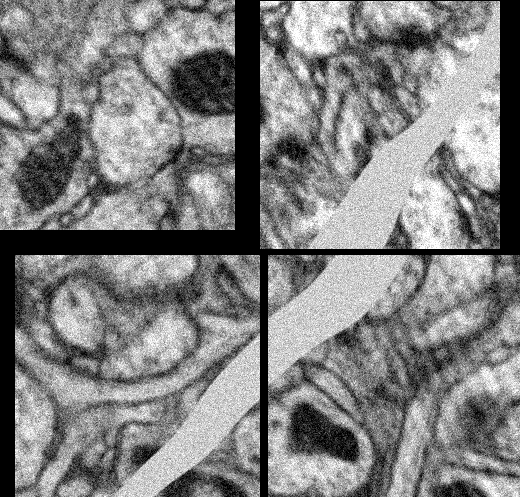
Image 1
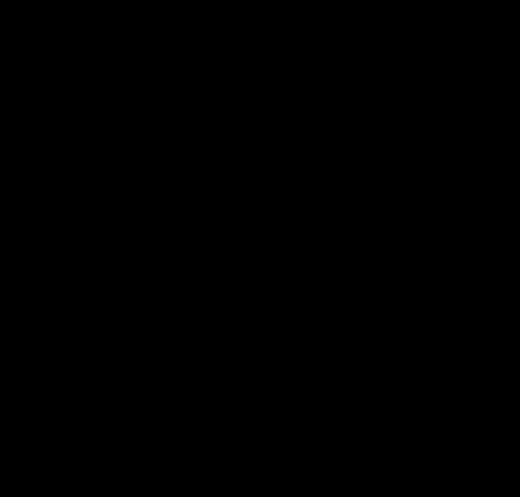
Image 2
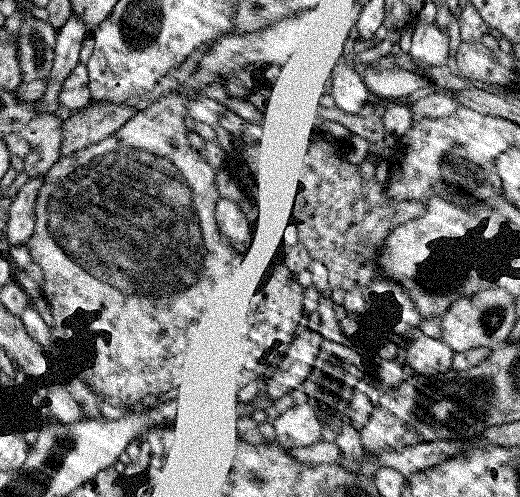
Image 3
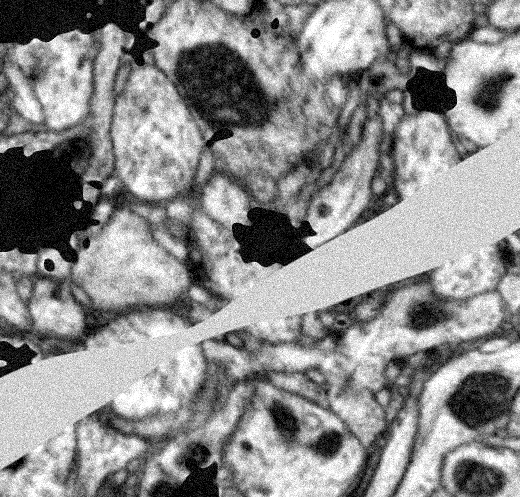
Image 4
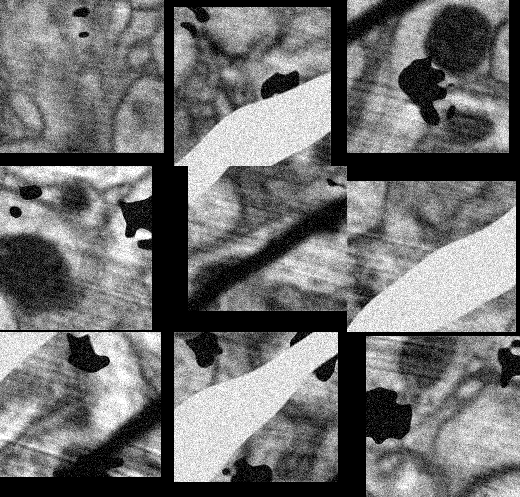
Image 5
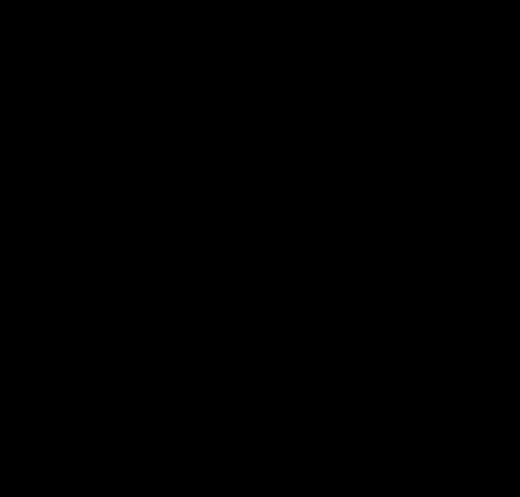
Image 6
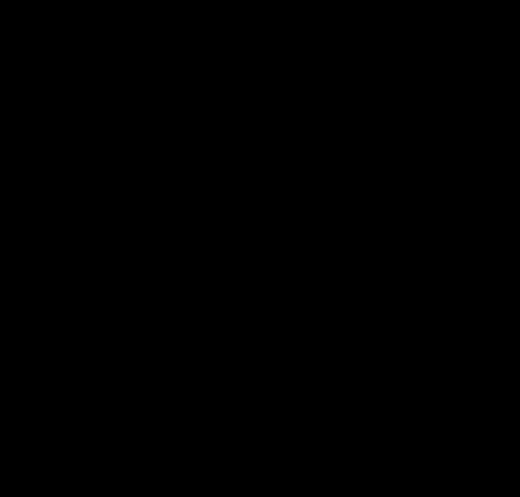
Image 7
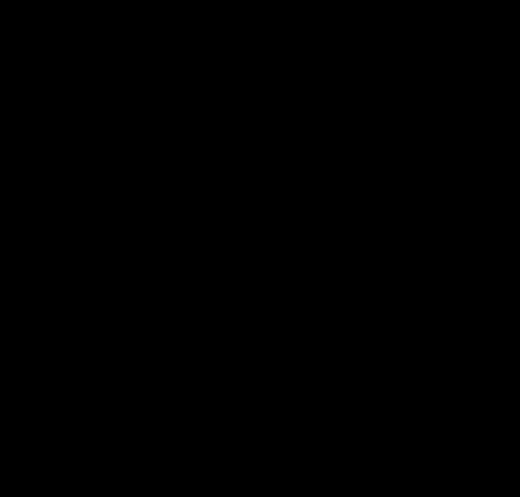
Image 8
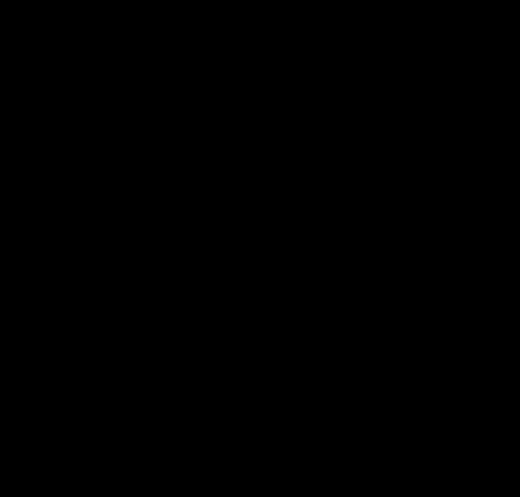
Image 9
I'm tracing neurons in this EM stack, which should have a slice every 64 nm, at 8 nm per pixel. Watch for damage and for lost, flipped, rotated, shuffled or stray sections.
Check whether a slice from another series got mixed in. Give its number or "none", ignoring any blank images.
3

